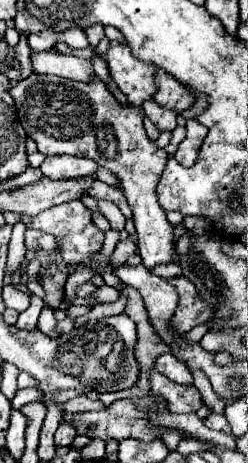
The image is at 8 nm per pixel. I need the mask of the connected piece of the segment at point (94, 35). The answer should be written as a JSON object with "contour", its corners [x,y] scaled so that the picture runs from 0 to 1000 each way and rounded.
{"contour":[[[371,52],[371,56],[355,56],[355,65],[339,60],[339,73],[371,99],[395,99],[395,91],[419,82],[419,56]]]}

